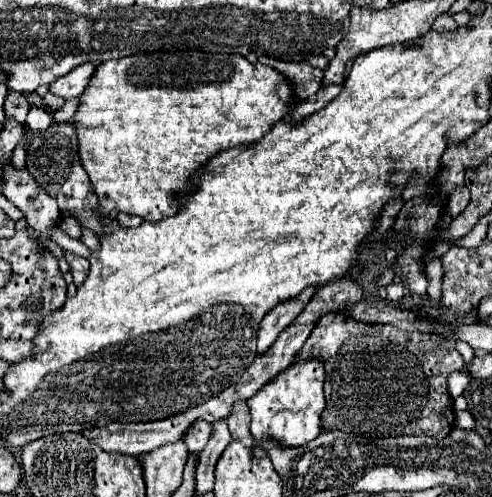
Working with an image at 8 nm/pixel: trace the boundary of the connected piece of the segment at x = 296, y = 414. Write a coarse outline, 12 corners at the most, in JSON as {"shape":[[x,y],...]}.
{"shape":[[296,360],[250,400],[254,446],[320,434],[322,360]]}

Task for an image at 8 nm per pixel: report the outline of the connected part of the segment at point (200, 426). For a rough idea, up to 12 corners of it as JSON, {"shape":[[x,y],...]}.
{"shape":[[198,422],[182,440],[192,454],[208,444],[212,424]]}

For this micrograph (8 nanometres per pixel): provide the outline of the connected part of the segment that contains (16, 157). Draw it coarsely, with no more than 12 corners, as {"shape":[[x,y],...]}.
{"shape":[[28,138],[20,140],[20,144],[12,152],[12,160],[16,168],[24,166]]}

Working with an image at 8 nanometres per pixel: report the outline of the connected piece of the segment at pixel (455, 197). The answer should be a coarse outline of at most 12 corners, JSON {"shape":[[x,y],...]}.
{"shape":[[458,186],[450,194],[448,210],[452,216],[470,204],[470,190]]}

